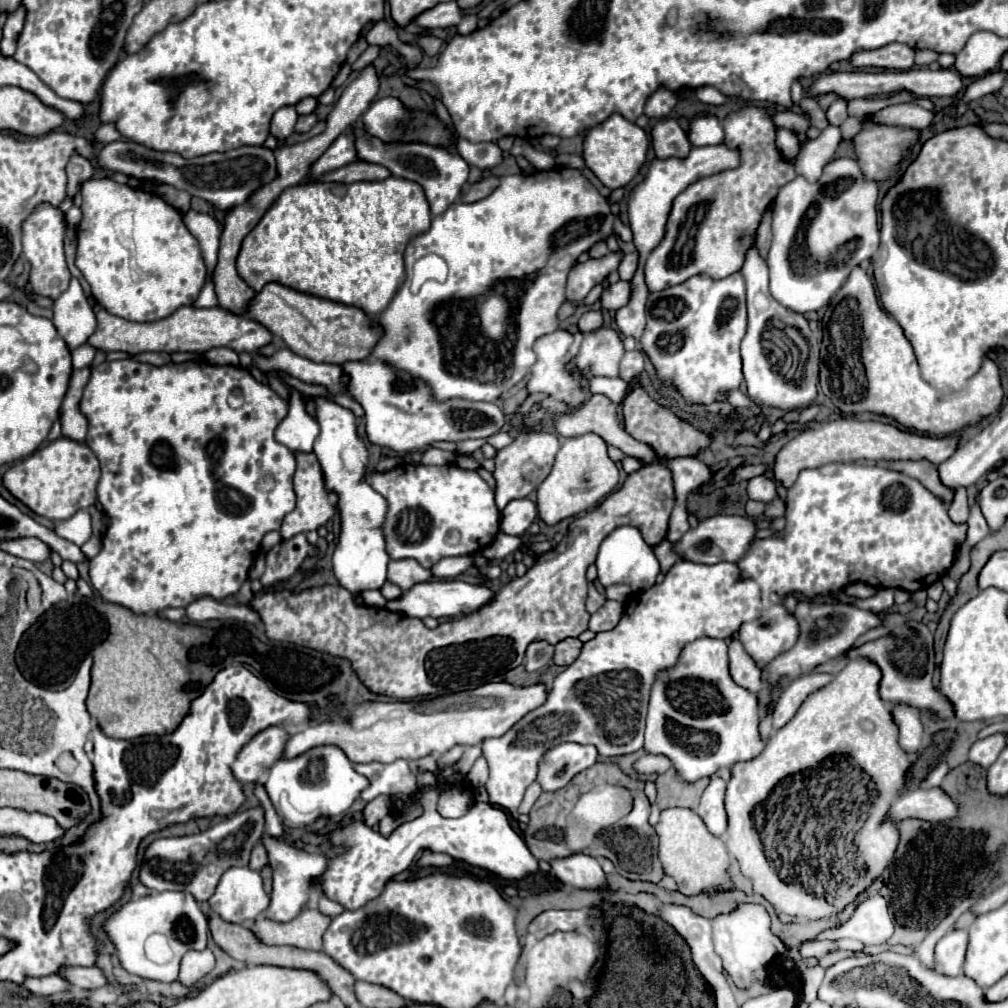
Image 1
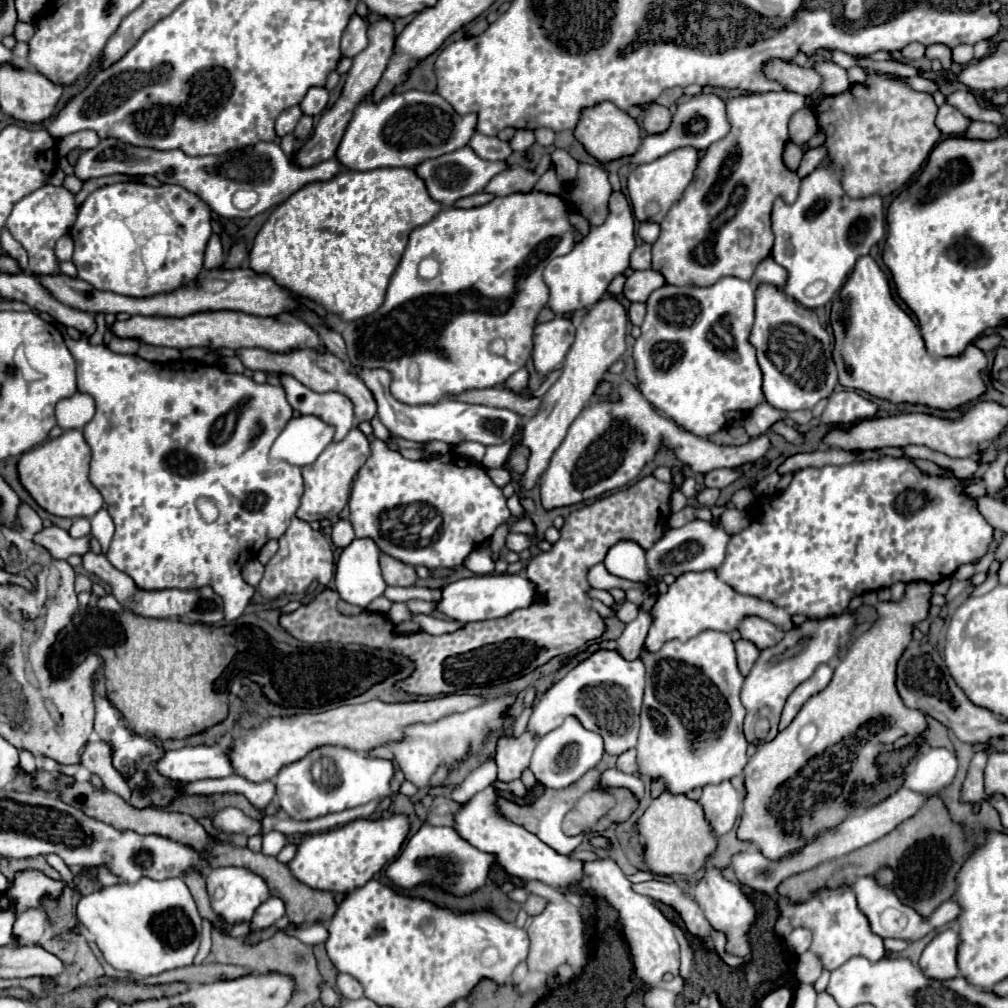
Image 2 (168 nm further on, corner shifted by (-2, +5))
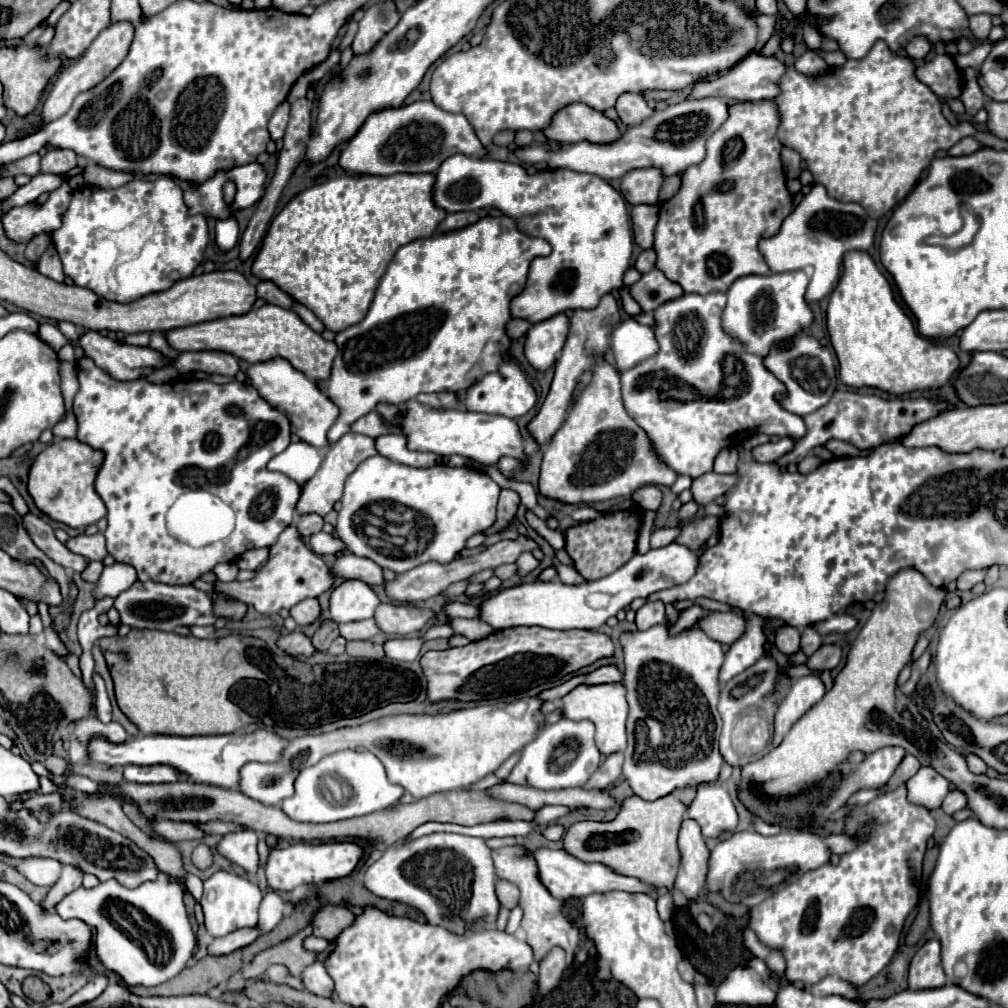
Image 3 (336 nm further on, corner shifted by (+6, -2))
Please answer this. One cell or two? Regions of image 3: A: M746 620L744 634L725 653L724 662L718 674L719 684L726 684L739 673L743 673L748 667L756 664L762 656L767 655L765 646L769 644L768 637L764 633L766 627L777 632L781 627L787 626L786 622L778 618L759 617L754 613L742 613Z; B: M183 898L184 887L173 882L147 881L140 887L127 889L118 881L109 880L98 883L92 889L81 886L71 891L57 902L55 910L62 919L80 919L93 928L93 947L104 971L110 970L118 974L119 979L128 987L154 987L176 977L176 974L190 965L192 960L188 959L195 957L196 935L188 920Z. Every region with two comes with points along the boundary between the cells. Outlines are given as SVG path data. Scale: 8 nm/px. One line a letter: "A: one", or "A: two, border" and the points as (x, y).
A: one
B: one

